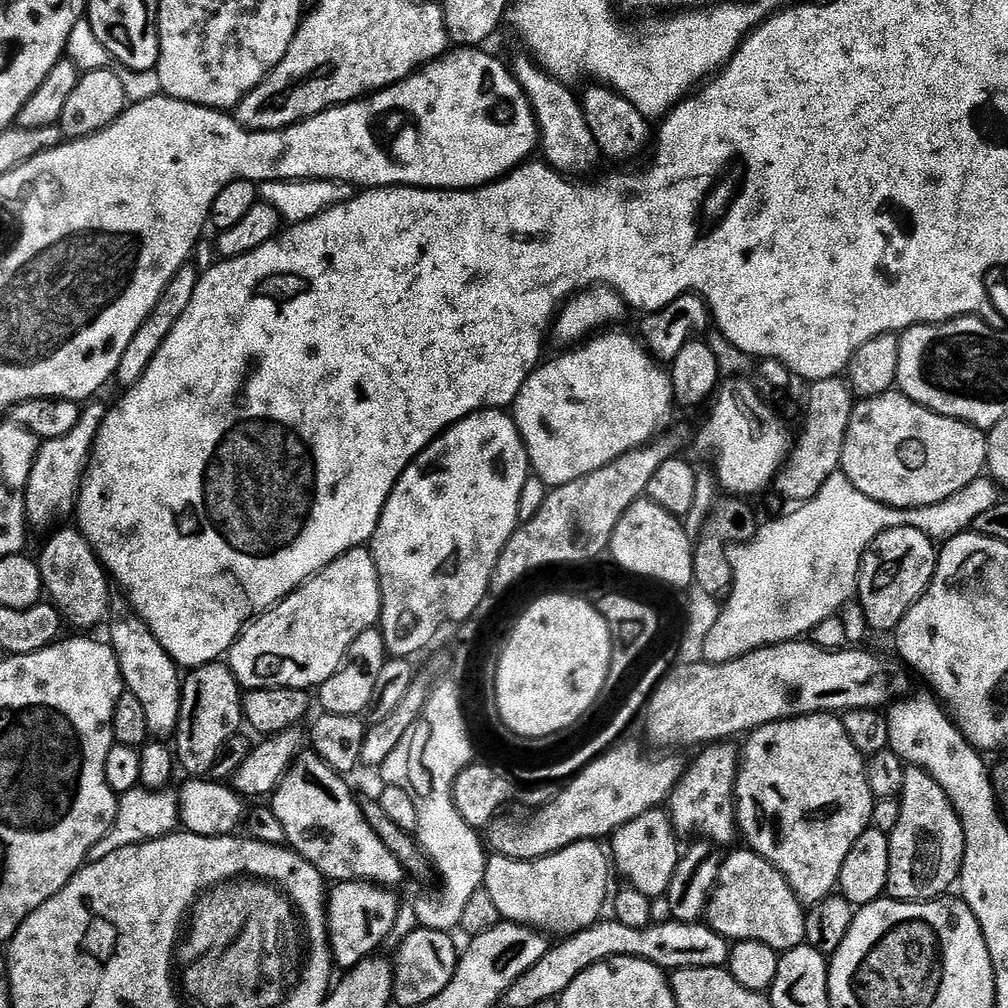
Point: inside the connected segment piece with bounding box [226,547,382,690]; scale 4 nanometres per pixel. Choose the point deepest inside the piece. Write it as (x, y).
(298, 643)

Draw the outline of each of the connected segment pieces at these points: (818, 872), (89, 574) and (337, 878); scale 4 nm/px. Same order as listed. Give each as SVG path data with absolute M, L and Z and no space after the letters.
M815 712L789 720L775 720L757 728L742 744L736 769L736 822L751 851L770 862L786 878L801 904L811 906L837 891L846 854L872 822L876 797L870 790L866 757L850 742L839 715Z
M79 527L60 528L44 544L38 555L43 591L47 599L55 604L61 617L68 620L76 630L88 630L95 624L102 625L109 615L109 600L113 591L108 588L110 576L101 564L90 542Z
M311 750L301 752L292 769L284 775L279 788L270 797L270 807L276 816L283 839L290 845L292 851L305 856L320 873L325 881L343 882L346 880L367 880L370 884L381 886L396 886L404 880L406 868L382 844L382 839L367 824L362 810L357 802L357 795L348 789L348 784L341 773L336 772L322 758Z

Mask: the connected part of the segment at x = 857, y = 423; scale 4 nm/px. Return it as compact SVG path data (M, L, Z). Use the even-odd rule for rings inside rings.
M893 390L883 392L880 396L861 399L853 407L850 414L850 426L846 430L846 442L842 446L840 471L844 473L846 478L850 478L850 482L855 488L862 490L862 494L866 494L866 498L874 498L874 502L882 502L888 508L921 508L922 506L930 506L931 504L942 502L946 498L950 498L950 494L958 494L958 490L970 486L970 482L974 482L979 476L985 475L987 463L988 437L981 429L961 420L931 412L930 409L922 407L918 402L914 402L910 397L905 396L903 392Z

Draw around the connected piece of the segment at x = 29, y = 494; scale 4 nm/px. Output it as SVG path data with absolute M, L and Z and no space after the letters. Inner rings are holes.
M89 403L81 411L78 423L74 425L74 430L70 430L70 434L62 434L62 438L43 441L37 447L30 478L27 479L24 491L25 519L31 527L46 526L52 523L61 511L69 513L75 507L80 486L84 483L84 473L87 472L92 458L92 448L108 413L105 405L96 403Z

